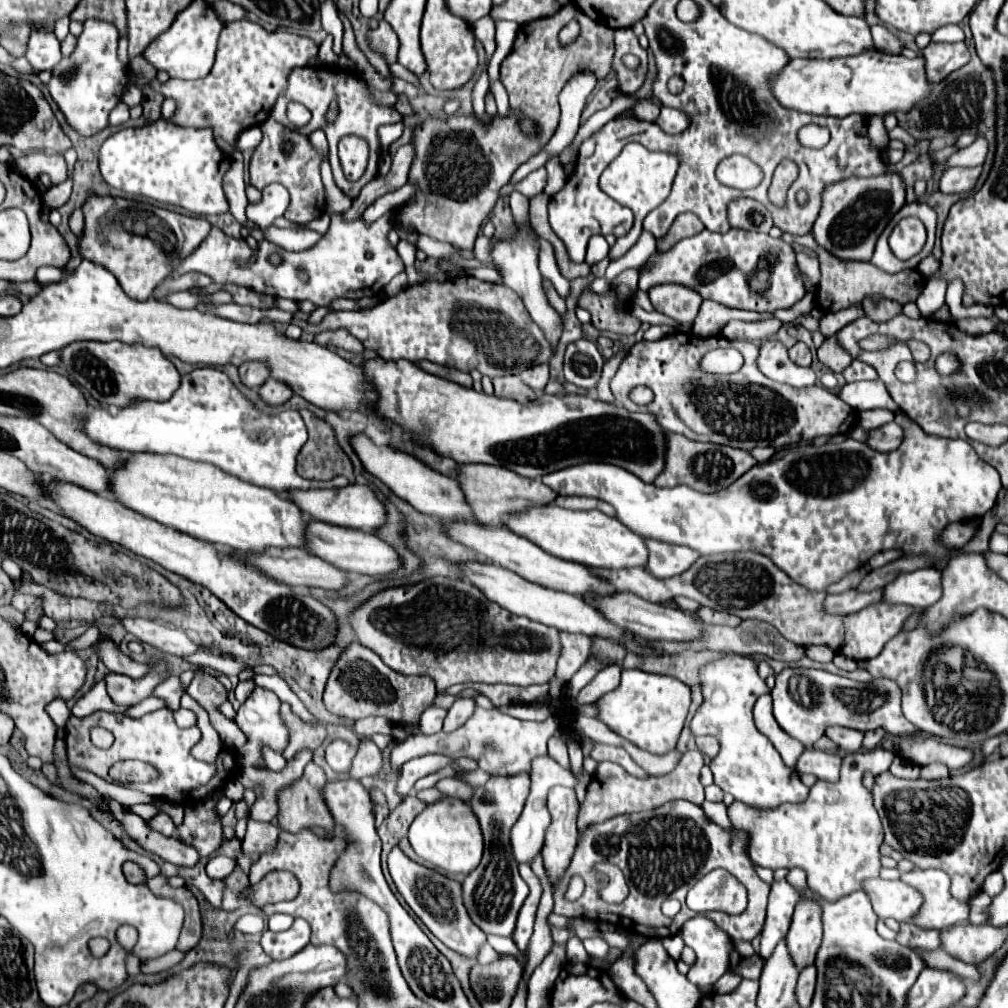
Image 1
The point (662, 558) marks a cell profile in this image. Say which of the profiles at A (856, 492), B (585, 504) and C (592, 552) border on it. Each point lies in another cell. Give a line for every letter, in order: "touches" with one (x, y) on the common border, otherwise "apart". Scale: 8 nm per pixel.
A: touches (674, 544)
B: apart
C: touches (648, 552)

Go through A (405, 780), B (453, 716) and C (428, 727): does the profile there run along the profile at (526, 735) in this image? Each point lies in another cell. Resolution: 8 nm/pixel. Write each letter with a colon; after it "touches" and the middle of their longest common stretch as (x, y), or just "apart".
A: touches (428, 754)
B: touches (462, 724)
C: touches (429, 734)

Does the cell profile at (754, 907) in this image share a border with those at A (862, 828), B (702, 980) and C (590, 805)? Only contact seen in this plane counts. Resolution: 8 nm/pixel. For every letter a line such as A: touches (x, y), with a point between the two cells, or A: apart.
A: touches (748, 844)
B: touches (721, 927)
C: touches (642, 810)

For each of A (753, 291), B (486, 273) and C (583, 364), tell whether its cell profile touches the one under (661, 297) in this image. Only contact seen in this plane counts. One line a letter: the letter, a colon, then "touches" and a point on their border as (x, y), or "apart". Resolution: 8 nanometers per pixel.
A: touches (681, 284)
B: apart
C: apart

